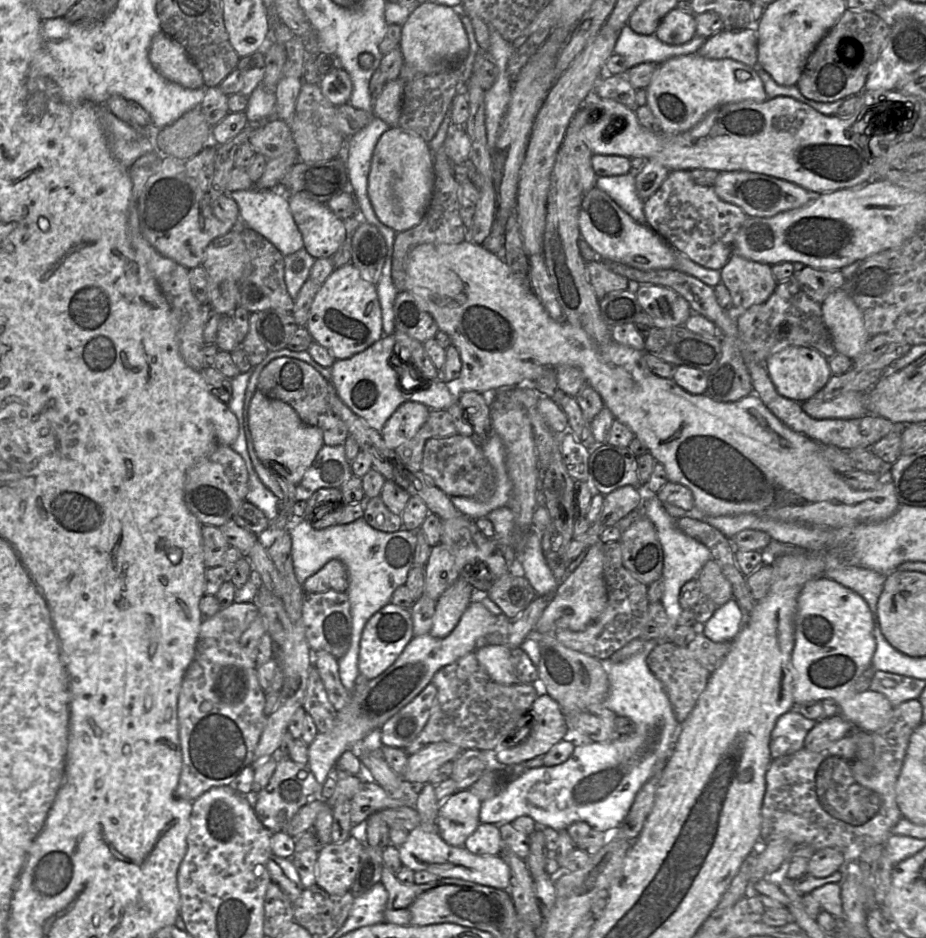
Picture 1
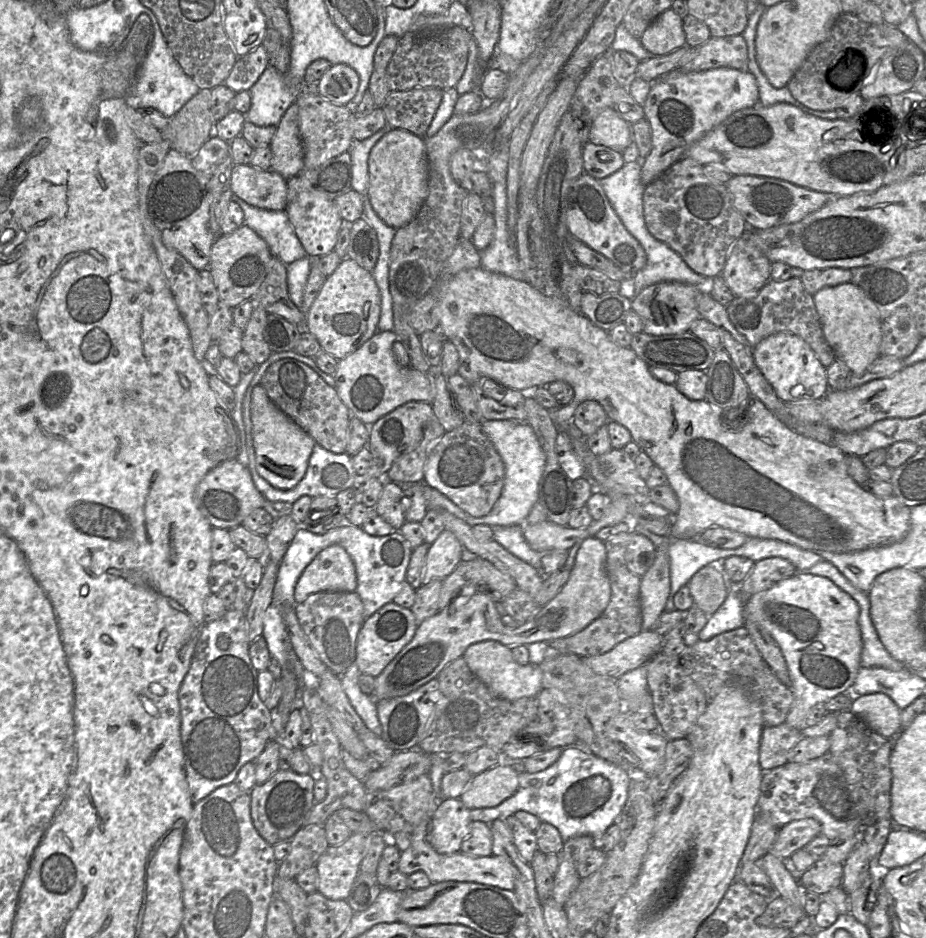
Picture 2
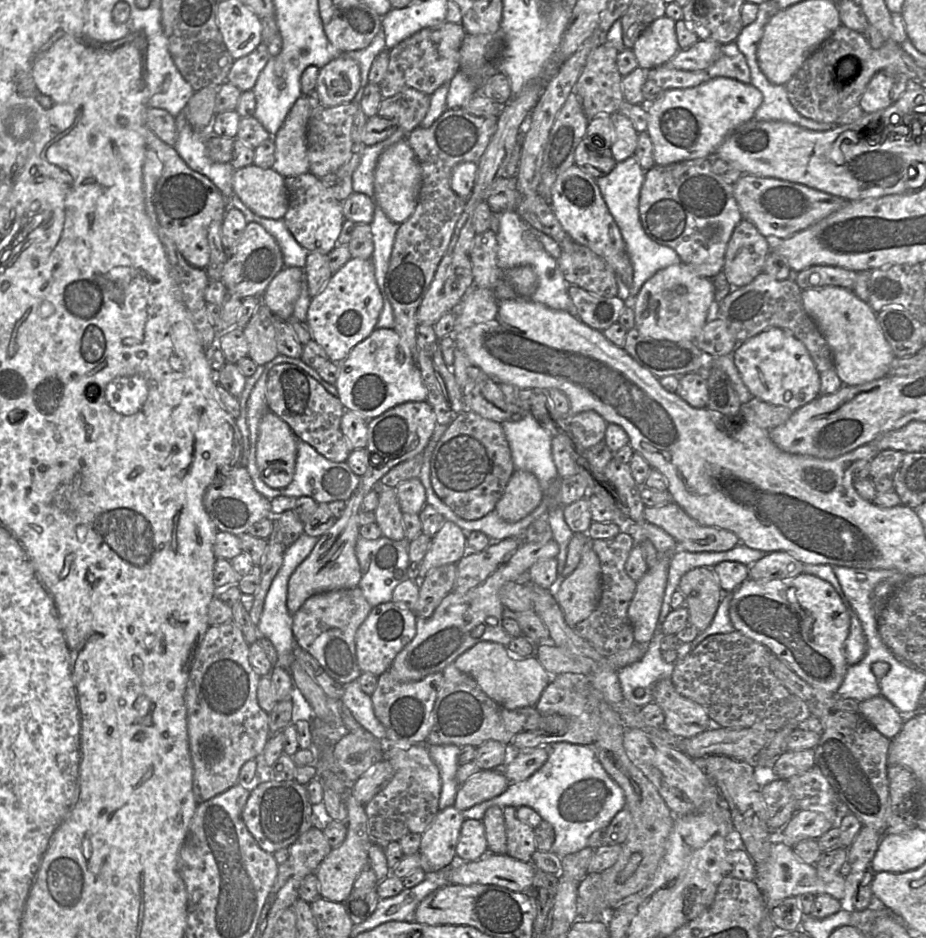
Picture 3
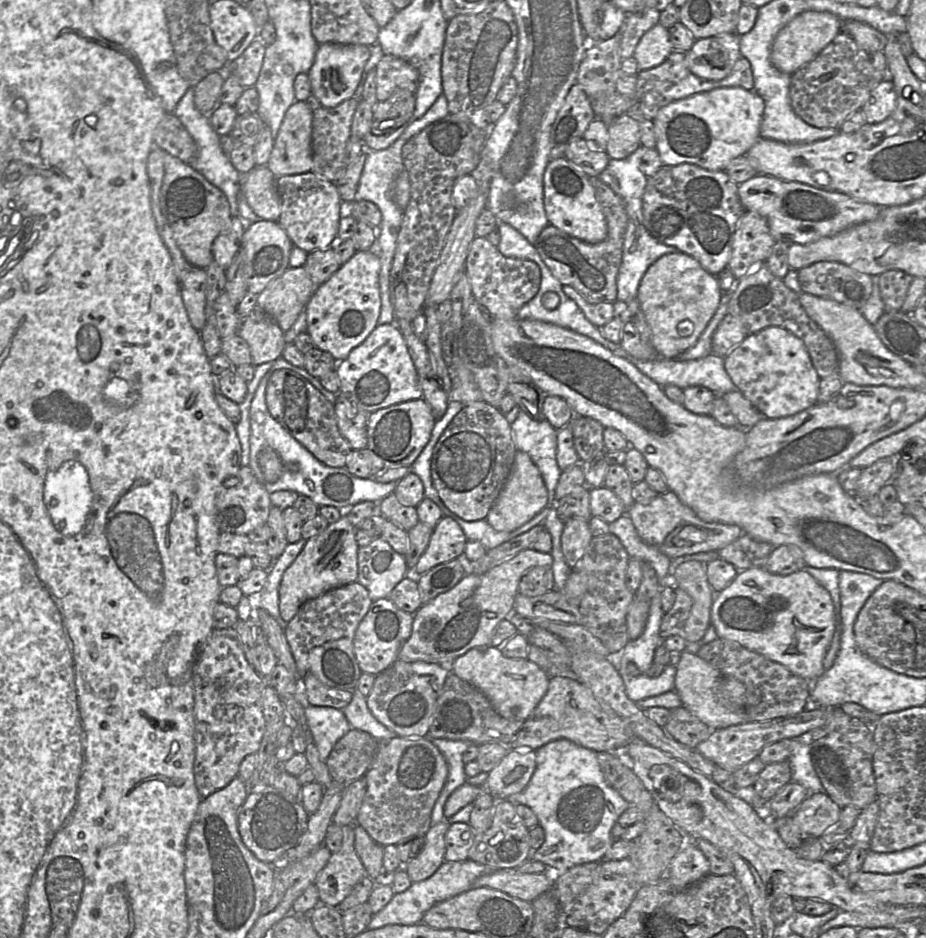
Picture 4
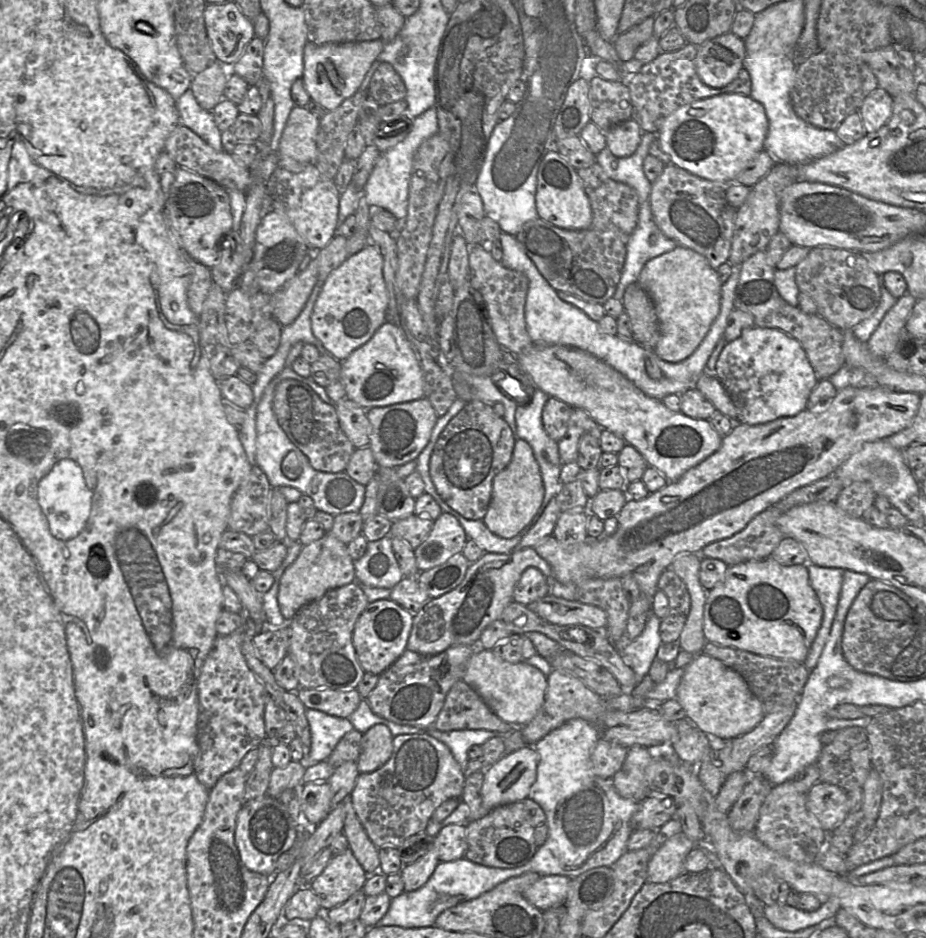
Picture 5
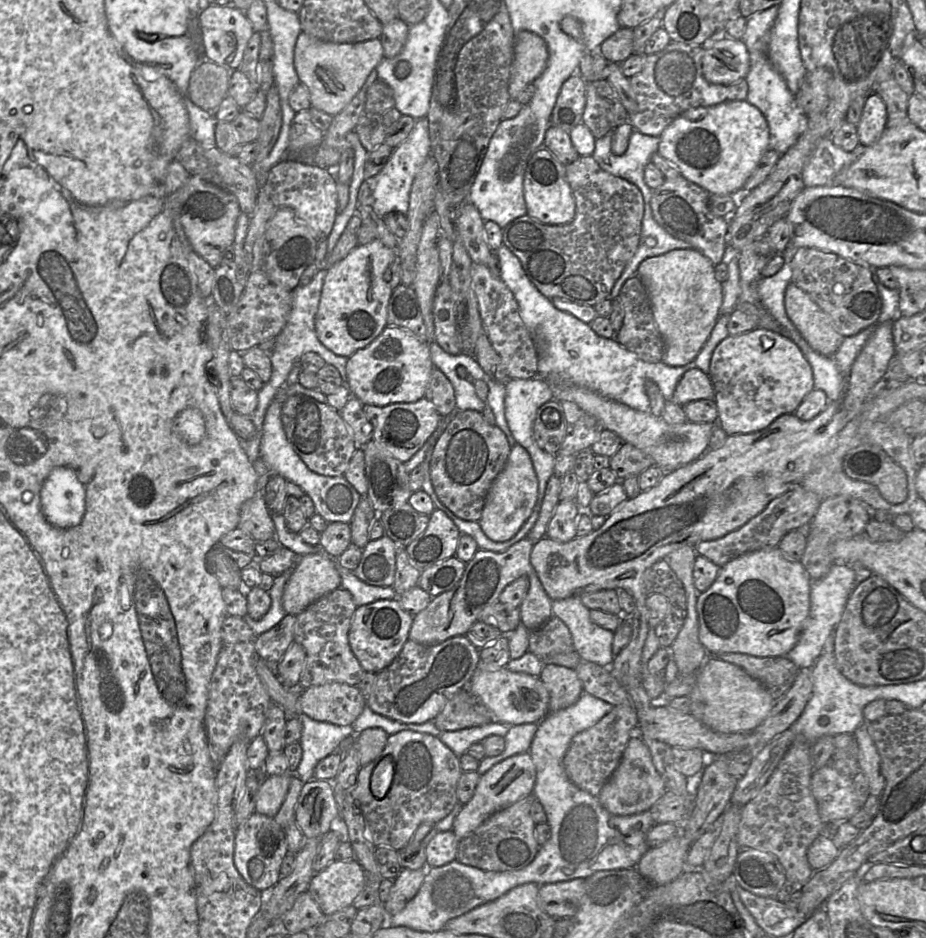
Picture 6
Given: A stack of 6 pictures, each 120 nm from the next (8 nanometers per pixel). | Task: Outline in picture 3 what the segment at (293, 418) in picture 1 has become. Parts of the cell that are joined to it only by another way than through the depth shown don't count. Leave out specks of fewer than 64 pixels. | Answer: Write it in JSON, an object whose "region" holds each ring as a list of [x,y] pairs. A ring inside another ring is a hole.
{"region":[[[267,411],[258,428],[256,461],[261,479],[272,488],[284,488],[293,480],[297,439],[290,426]]]}

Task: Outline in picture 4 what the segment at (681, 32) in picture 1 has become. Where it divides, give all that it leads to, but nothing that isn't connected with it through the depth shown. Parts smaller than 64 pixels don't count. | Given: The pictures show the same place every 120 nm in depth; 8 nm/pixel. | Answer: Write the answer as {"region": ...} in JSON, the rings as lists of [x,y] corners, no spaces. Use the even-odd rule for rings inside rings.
{"region":[[[658,23],[642,36],[633,56],[642,71],[663,63],[673,50],[669,29]]]}

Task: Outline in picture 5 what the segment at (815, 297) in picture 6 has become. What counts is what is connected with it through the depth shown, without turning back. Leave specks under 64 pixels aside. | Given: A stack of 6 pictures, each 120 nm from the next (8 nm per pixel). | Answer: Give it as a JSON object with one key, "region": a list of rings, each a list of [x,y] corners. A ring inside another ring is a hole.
{"region":[[[829,246],[815,247],[810,249],[808,255],[795,266],[795,269],[795,282],[799,290],[812,298],[821,317],[841,331],[852,329],[869,318],[879,305],[881,292],[878,274],[870,268],[867,259],[860,252]]]}

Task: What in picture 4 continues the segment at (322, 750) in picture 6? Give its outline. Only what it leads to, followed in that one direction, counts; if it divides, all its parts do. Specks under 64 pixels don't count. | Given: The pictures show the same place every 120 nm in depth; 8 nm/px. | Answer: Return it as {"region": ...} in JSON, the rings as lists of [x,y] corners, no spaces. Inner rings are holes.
{"region":[[[305,706],[307,731],[311,735],[319,757],[326,761],[335,744],[346,735],[350,726],[343,710],[327,706]]]}

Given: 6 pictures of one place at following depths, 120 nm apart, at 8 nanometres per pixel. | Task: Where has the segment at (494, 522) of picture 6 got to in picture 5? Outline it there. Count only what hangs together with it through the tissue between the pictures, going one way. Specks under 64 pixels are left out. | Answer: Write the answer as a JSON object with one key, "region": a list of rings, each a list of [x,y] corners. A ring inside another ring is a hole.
{"region":[[[517,438],[507,467],[493,478],[491,500],[482,521],[496,536],[511,539],[519,534],[539,510],[544,486],[530,445]]]}

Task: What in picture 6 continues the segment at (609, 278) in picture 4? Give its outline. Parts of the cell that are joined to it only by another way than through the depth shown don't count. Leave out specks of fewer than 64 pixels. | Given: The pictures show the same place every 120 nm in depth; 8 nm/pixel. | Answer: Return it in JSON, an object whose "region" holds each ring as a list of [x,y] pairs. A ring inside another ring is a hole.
{"region":[[[579,156],[565,169],[575,200],[573,220],[563,225],[549,225],[528,215],[518,217],[503,228],[503,244],[519,259],[529,280],[545,297],[550,300],[559,297],[578,305],[595,306],[609,297],[639,246],[644,199],[636,185],[604,171],[592,156]]]}

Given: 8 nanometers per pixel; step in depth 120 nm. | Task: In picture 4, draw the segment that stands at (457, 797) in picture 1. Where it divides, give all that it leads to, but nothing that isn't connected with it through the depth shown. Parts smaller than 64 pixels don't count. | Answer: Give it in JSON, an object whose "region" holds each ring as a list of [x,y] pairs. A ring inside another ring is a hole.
{"region":[[[448,819],[432,825],[425,834],[422,851],[402,867],[412,883],[423,881],[432,876],[445,862],[445,836],[450,827]]]}

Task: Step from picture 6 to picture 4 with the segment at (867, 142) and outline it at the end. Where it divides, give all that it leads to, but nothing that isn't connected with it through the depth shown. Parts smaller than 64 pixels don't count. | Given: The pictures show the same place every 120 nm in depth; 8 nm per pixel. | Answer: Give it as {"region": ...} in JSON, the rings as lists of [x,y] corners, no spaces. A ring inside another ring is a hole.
{"region":[[[882,80],[870,92],[861,111],[866,123],[876,124],[887,119],[896,106],[896,92],[891,80]]]}

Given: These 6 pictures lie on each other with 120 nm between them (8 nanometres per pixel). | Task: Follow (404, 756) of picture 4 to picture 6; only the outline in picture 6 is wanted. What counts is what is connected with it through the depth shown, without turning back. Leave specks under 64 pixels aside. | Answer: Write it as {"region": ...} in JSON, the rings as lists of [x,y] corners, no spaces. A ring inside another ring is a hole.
{"region":[[[400,731],[388,735],[383,751],[370,763],[359,768],[357,780],[349,791],[360,804],[367,824],[369,839],[373,844],[376,847],[387,846],[399,851],[409,843],[415,831],[423,823],[431,822],[436,824],[453,810],[458,802],[456,788],[462,773],[459,757],[438,737],[414,731]],[[387,755],[391,755],[394,759],[395,774],[385,797],[378,799],[371,792],[370,779],[378,763]]]}

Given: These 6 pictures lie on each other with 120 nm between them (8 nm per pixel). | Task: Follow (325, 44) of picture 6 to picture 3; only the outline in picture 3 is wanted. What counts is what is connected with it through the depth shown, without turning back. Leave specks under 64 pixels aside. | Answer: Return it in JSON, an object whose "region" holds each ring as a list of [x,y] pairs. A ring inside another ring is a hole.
{"region":[[[341,54],[320,68],[316,91],[325,106],[351,102],[361,83],[360,67],[351,57]]]}

